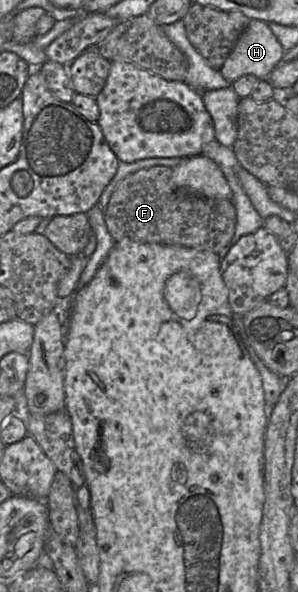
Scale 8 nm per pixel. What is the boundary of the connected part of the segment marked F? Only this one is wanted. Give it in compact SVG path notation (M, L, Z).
M154 166L130 174L116 186L104 211L105 223L115 242L129 239L140 243L183 246L218 254L235 235L237 216L230 200L209 198L180 190L172 182L172 169Z

